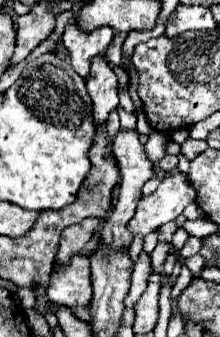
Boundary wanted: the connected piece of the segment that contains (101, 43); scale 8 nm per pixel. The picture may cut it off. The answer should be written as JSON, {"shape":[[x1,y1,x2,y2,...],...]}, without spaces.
{"shape":[[74,20,66,24,62,40,64,40,64,46,70,54,72,68,82,78,88,76,92,58,102,54,108,48,108,44,112,42,112,36,114,36,114,30,110,30,110,26,100,26,98,30,86,32,86,30,78,28]]}

